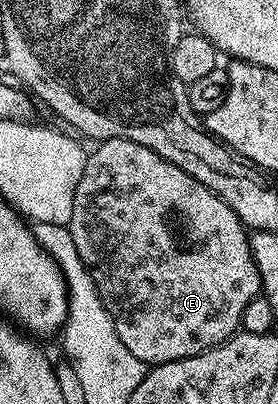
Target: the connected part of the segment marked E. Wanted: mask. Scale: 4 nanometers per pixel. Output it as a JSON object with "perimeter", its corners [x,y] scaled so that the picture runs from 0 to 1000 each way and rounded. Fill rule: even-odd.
{"perimeter":[[[388,344],[349,361],[353,371],[327,376],[309,391],[302,433],[288,433],[288,453],[273,453],[273,483],[259,493],[259,542],[248,572],[259,601],[273,601],[273,621],[288,621],[288,641],[302,661],[324,668],[331,691],[367,735],[367,752],[381,772],[410,792],[417,829],[432,829],[432,849],[475,869],[529,908],[619,899],[633,889],[676,889],[691,879],[719,879],[791,849],[806,849],[845,824],[860,822],[878,760],[906,750],[906,740],[942,720],[942,686],[928,678],[921,651],[906,641],[899,619],[899,584],[871,545],[734,453],[691,443],[647,413],[604,403],[561,374],[532,374],[532,364],[504,364],[504,354],[475,354],[475,344]]]}

